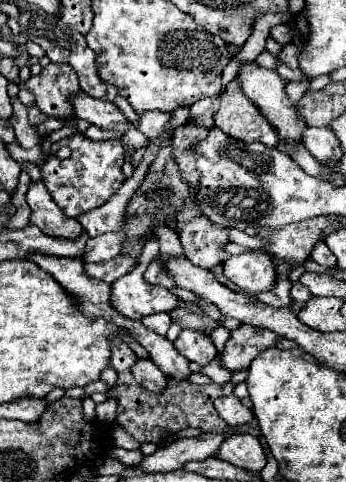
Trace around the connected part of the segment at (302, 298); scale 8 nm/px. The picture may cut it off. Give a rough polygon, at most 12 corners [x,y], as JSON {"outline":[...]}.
{"outline":[[304,284],[292,286],[290,294],[296,302],[306,302],[312,298]]}

